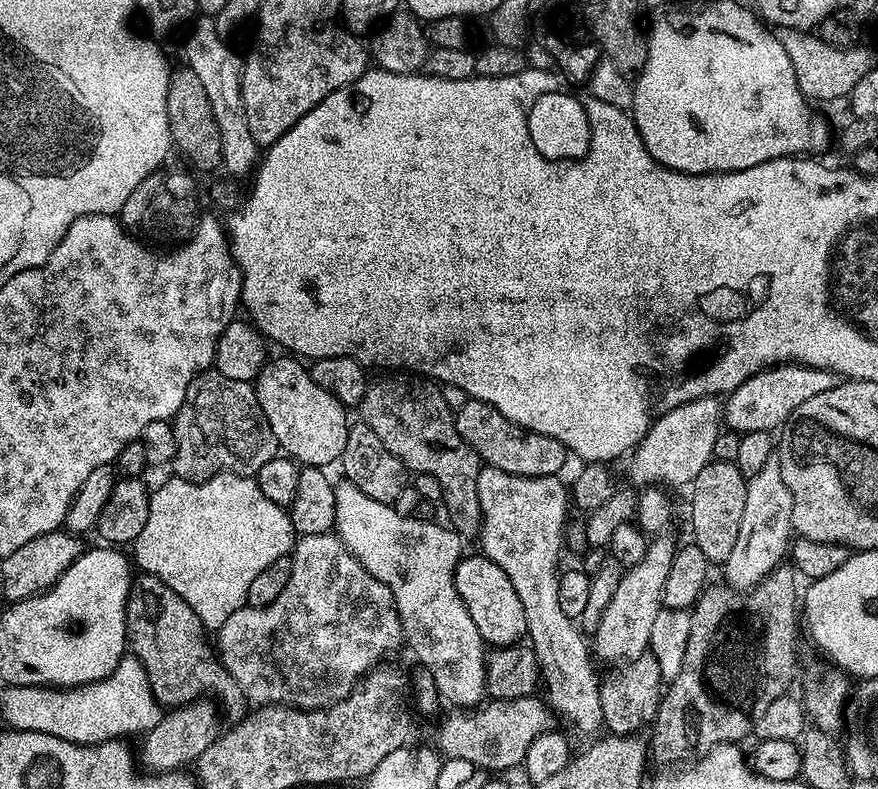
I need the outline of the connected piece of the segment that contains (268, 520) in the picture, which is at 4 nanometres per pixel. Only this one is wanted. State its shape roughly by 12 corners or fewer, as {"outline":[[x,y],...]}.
{"outline":[[255,479],[150,495],[134,564],[205,629],[294,547]]}

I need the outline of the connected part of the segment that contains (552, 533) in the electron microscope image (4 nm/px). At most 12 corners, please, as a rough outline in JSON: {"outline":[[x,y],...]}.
{"outline":[[481,467],[478,543],[522,601],[542,696],[604,728],[600,680],[558,602],[570,492]]}

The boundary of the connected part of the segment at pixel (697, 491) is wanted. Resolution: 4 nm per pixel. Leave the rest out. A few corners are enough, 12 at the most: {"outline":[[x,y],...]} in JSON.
{"outline":[[712,460],[692,491],[691,539],[709,565],[734,550],[747,479]]}

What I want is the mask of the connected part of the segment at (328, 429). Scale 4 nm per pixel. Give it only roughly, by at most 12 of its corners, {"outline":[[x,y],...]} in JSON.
{"outline":[[291,354],[255,378],[277,445],[327,469],[346,450],[349,409]]}

